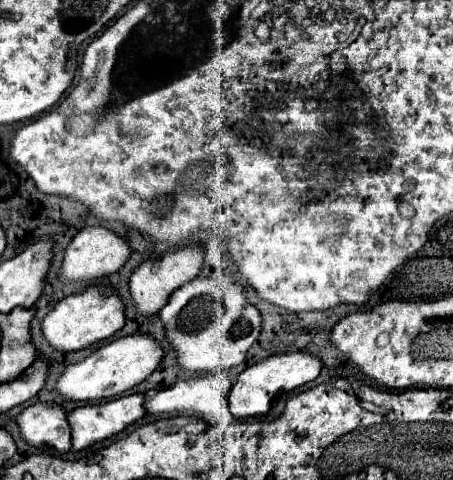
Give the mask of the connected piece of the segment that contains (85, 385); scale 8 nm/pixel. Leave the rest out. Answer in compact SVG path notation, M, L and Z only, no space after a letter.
M131 334L117 338L99 350L95 350L91 356L87 356L83 362L67 366L65 374L57 382L57 390L67 400L99 400L99 398L111 398L127 392L129 388L143 382L161 362L163 348L159 342L149 334Z

